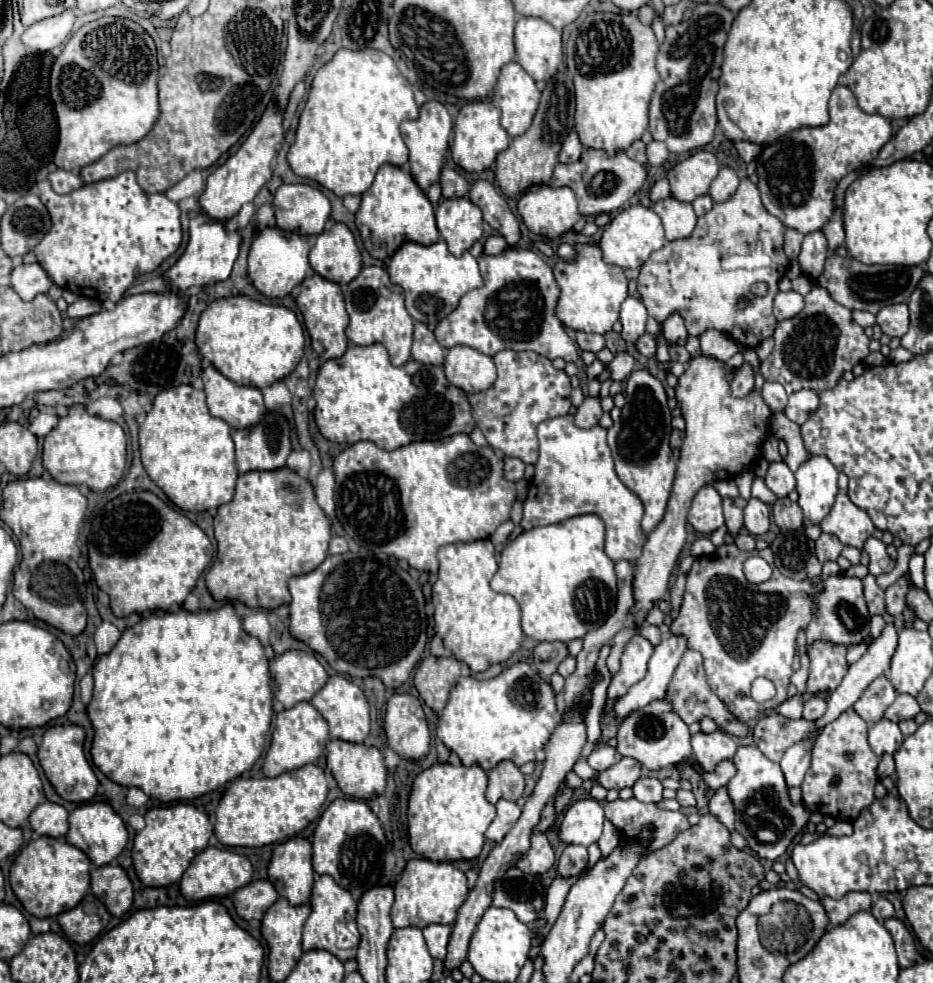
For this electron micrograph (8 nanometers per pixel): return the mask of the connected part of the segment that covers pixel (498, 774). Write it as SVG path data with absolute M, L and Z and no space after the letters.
M501 762L497 768L487 772L487 778L489 778L489 786L485 798L491 804L495 804L501 798L513 802L521 798L525 782L523 782L523 774L513 762Z

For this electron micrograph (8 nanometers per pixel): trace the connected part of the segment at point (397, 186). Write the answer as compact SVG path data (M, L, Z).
M391 164L379 168L373 186L363 194L361 206L355 214L355 226L359 230L363 248L371 254L371 258L383 262L387 262L403 246L403 242L429 246L439 240L433 206L427 200L425 192L417 186L409 172Z

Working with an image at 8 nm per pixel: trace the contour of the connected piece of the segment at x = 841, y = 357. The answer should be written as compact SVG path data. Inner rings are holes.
M815 284L805 296L805 308L789 318L781 320L773 334L775 348L765 362L761 362L759 372L765 380L779 382L787 394L797 390L813 390L817 394L835 388L843 372L853 370L855 364L869 356L869 338L863 328L853 322L851 310L837 304L825 288Z

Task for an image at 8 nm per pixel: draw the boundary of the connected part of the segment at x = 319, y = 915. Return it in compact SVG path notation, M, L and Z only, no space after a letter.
M319 876L313 884L313 892L311 892L311 916L307 918L305 926L303 926L303 952L309 950L327 950L331 954L335 954L341 962L353 960L355 958L355 950L339 950L335 946L335 924L341 920L345 922L351 930L355 930L355 918L357 918L357 902L353 900L353 896L343 890L341 886L337 886L333 882L331 876Z

